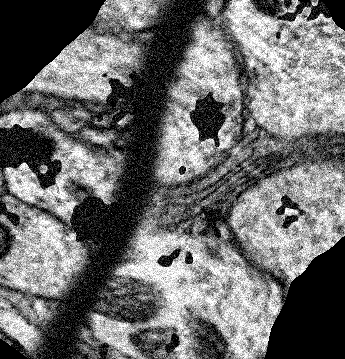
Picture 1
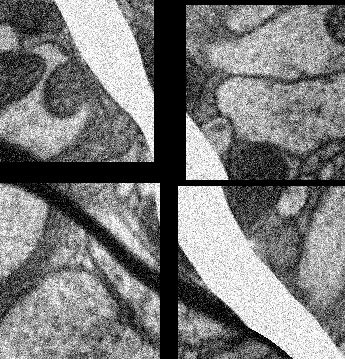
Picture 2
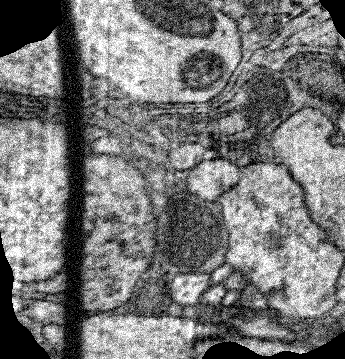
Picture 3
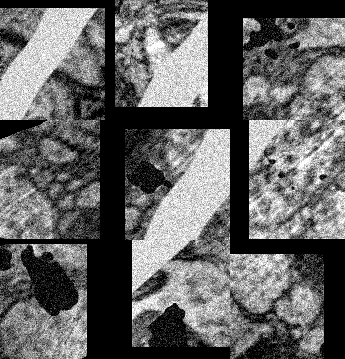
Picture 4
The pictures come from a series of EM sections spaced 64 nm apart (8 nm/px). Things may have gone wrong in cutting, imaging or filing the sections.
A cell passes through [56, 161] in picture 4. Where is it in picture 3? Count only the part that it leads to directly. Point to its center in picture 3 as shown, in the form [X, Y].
[248, 326]

